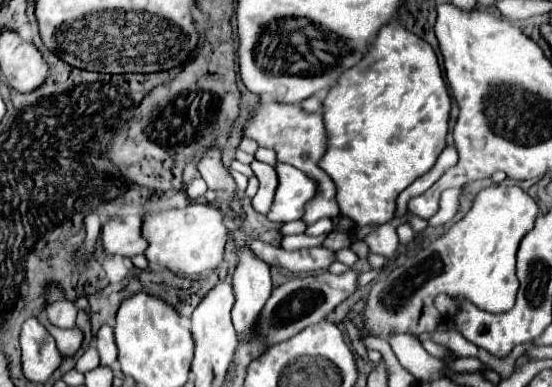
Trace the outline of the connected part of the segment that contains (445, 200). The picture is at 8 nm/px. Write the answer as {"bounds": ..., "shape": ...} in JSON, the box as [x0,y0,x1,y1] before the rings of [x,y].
{"bounds":[428,187,462,227],"shape":[[[450,187],[440,195],[440,209],[438,213],[428,221],[432,227],[442,227],[448,221],[452,221],[452,217],[458,211],[458,199],[460,199],[462,187]]]}

